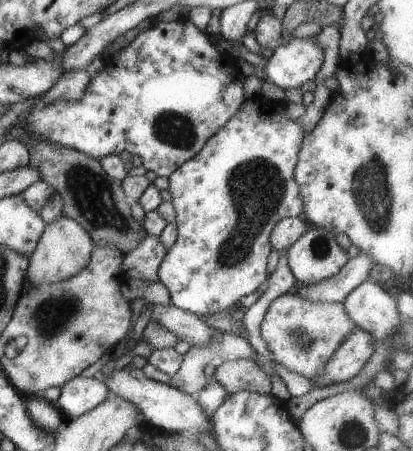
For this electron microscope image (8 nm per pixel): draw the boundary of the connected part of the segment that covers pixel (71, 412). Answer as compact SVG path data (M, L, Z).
M78 375L67 380L60 388L61 394L55 406L65 420L75 419L85 414L104 402L111 394L97 376L85 378Z

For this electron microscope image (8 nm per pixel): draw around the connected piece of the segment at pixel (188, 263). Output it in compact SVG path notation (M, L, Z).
M258 94L244 100L239 106L238 112L203 144L202 150L199 150L190 160L183 162L171 172L167 180L169 183L167 190L171 195L170 202L176 215L174 224L177 226L177 239L173 242L173 246L166 251L165 257L158 267L158 282L169 292L170 304L177 306L180 310L193 313L197 317L230 311L239 306L241 297L252 293L268 278L266 259L271 251L268 244L268 235L271 228L279 220L286 217L297 217L302 212L302 201L299 198L300 195L297 184L294 182L293 174L304 137L304 133L296 124L296 120L287 120L282 114L280 103L270 102Z

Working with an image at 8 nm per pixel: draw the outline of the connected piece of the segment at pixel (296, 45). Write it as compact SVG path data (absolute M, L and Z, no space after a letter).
M314 36L307 39L293 37L285 45L279 45L274 49L273 54L267 60L267 65L263 68L264 81L281 88L284 92L290 89L299 89L302 84L314 80L321 64L321 50L314 44Z

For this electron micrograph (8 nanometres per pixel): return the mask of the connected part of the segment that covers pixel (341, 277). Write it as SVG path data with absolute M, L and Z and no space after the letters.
M360 252L355 258L349 258L336 274L317 283L301 286L296 294L307 301L342 303L353 288L368 279L372 265L371 260Z

